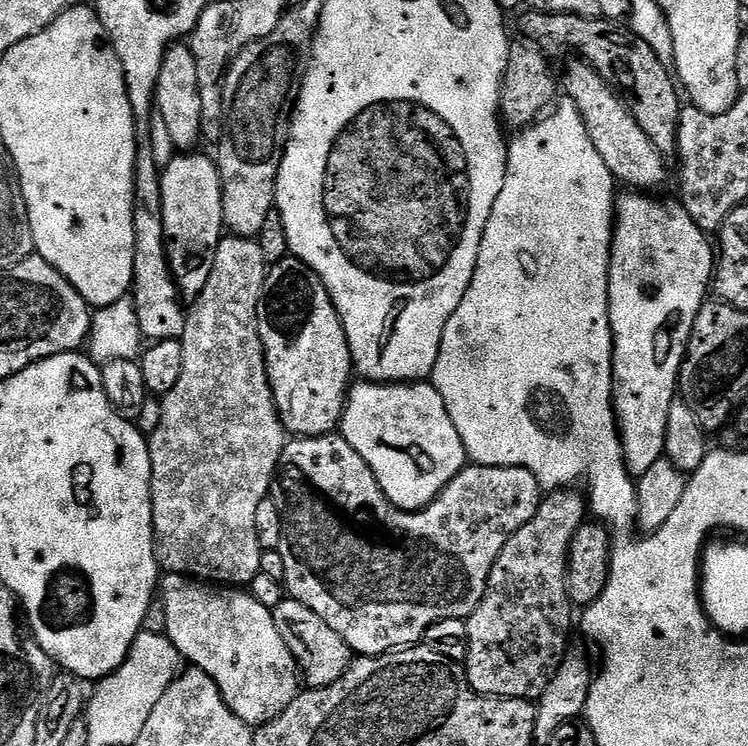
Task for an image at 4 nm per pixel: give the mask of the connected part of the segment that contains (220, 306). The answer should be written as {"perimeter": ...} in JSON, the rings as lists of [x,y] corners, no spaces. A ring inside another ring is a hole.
{"perimeter":[[[225,235],[218,246],[218,254],[214,254],[214,270],[210,270],[210,278],[198,298],[191,301],[186,312],[182,343],[182,375],[174,390],[162,397],[164,409],[162,420],[152,435],[147,437],[150,450],[150,470],[152,471],[152,539],[156,541],[156,563],[165,573],[174,576],[187,576],[201,582],[211,582],[217,586],[248,586],[260,570],[260,553],[258,530],[254,530],[254,518],[258,514],[258,506],[269,499],[274,488],[277,471],[280,467],[280,455],[286,443],[286,433],[274,402],[272,387],[268,381],[268,367],[264,357],[262,338],[258,334],[258,306],[264,289],[264,279],[268,277],[270,265],[262,258],[262,246],[255,239],[246,236]]]}

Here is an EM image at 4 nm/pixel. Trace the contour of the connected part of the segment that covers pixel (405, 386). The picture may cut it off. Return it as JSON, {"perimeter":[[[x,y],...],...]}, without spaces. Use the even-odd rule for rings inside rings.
{"perimeter":[[[430,382],[356,383],[348,393],[339,431],[370,466],[393,508],[419,512],[436,499],[468,460],[458,429],[446,414],[446,402]]]}

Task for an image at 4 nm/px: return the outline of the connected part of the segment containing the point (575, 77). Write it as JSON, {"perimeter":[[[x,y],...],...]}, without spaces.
{"perimeter":[[[572,58],[568,64],[568,69],[564,72],[564,80],[562,76],[562,92],[563,95],[564,92],[568,95],[565,97],[579,110],[582,122],[586,122],[590,142],[594,142],[594,150],[598,150],[602,162],[606,162],[606,170],[610,170],[610,174],[617,185],[641,194],[652,194],[655,193],[655,188],[660,188],[667,182],[668,168],[664,165],[665,153],[658,146],[654,146],[654,142],[650,142],[650,138],[646,138],[646,130],[642,130],[642,126],[638,126],[634,114],[628,109],[628,105],[618,95],[616,89],[607,84],[589,64],[585,64],[579,58]]]}

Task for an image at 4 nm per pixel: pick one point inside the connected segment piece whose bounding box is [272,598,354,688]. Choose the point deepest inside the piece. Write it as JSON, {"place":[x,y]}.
{"place":[322,657]}

